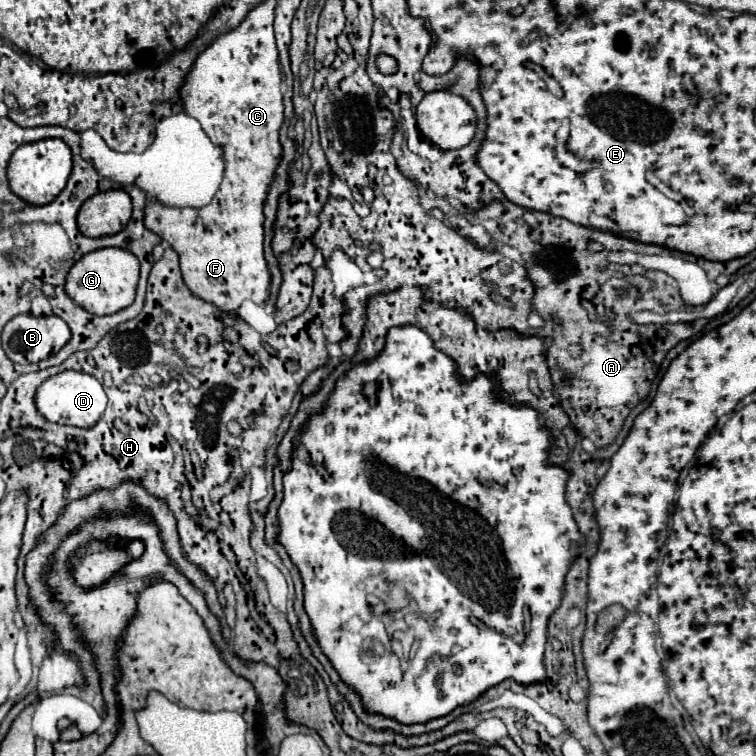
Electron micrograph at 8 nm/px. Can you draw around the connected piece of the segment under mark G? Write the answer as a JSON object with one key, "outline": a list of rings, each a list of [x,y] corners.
{"outline":[[[104,247],[82,255],[70,269],[66,277],[68,297],[94,315],[110,315],[134,301],[136,285],[140,275],[140,261],[130,251],[120,247]]]}

